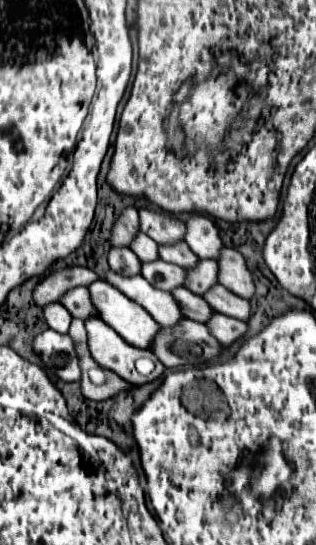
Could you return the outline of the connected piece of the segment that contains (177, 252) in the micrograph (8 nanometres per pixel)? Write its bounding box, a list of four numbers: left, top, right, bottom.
[158,240,198,268]

